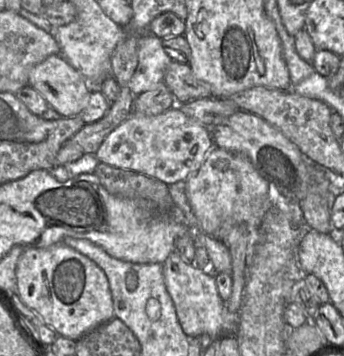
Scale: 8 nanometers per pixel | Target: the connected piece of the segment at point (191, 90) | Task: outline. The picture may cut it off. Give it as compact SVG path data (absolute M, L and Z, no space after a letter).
M172 60L165 69L164 83L172 92L177 104L213 97L211 86L197 79L187 63Z

